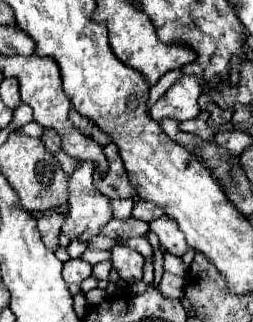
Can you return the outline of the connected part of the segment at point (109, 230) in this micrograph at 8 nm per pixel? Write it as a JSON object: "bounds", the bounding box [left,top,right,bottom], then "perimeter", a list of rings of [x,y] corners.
{"bounds":[100,218,148,238],"perimeter":[[[112,218],[100,228],[100,234],[110,238],[132,238],[132,236],[144,236],[146,232],[148,232],[148,224],[136,218],[128,218],[128,220]]]}

